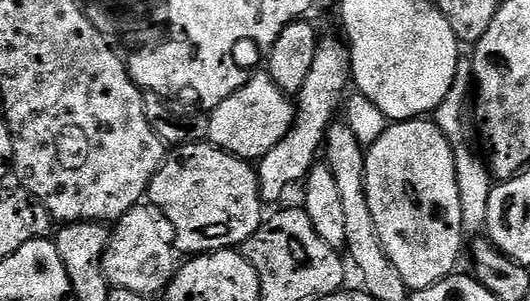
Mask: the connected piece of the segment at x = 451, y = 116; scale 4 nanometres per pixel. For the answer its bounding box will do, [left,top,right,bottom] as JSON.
[431,57,495,237]

